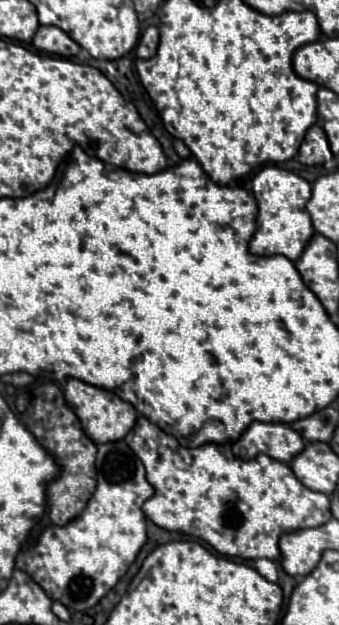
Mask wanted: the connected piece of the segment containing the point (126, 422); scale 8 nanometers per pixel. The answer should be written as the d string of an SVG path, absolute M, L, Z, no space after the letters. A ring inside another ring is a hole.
M70 378L68 384L66 384L64 394L66 394L66 402L76 412L84 432L96 444L122 440L132 430L132 426L136 422L136 410L132 408L132 404L124 402L120 396L116 396L110 390L104 390L104 388L98 388L98 386L90 386L90 384L86 384L86 382L78 380L78 378Z

